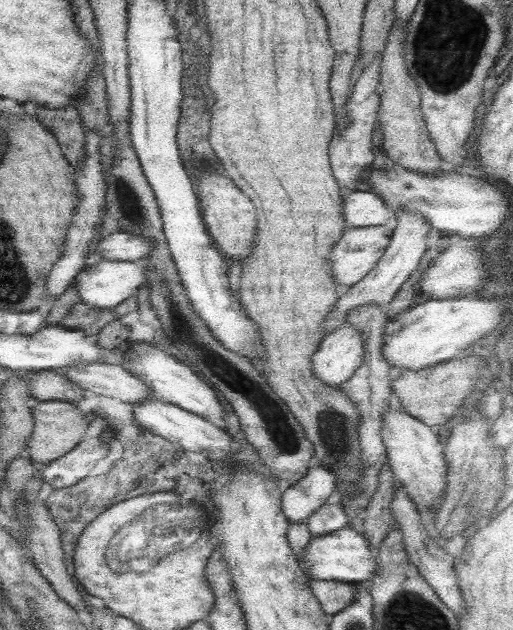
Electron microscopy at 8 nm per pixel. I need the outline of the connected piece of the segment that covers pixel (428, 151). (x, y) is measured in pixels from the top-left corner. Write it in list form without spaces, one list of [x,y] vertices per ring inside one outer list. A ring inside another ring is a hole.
[[[396,21],[387,35],[379,61],[379,80],[376,91],[379,95],[377,122],[383,137],[383,152],[398,168],[418,173],[418,175],[438,175],[441,172],[441,159],[436,153],[425,128],[425,121],[419,110],[419,91],[416,82],[408,75],[402,44],[405,38],[405,25]]]

